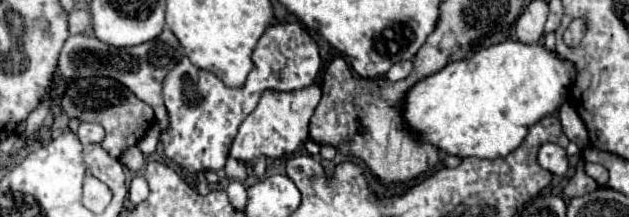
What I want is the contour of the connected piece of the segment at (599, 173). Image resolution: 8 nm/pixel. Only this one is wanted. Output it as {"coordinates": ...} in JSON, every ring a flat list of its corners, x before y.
{"coordinates":[[586,163,586,175,590,175,600,187,604,187,608,183,608,169,598,165,598,163]]}

